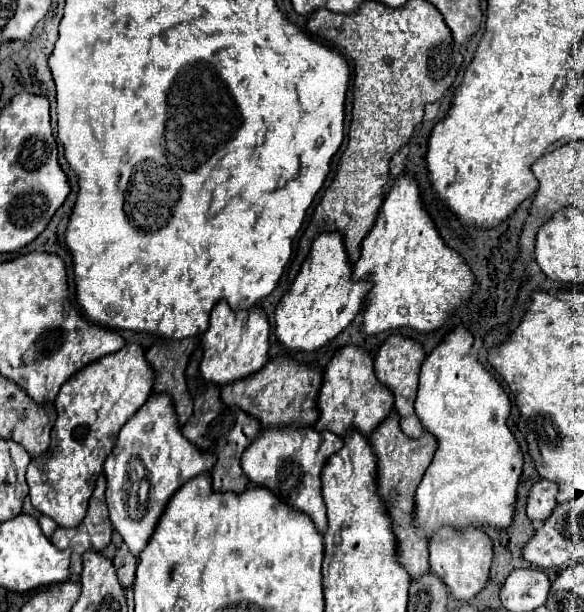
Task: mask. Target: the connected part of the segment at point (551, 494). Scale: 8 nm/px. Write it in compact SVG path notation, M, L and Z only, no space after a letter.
M541 480L537 482L527 498L527 516L531 522L541 524L547 520L547 516L551 516L551 512L557 506L557 494L559 494L559 486L551 480Z

